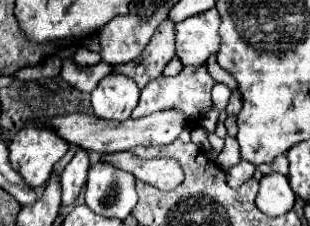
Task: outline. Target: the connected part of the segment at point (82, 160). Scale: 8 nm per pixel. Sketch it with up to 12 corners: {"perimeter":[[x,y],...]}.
{"perimeter":[[77,148],[61,174],[63,204],[73,204],[87,182],[89,152]]}

